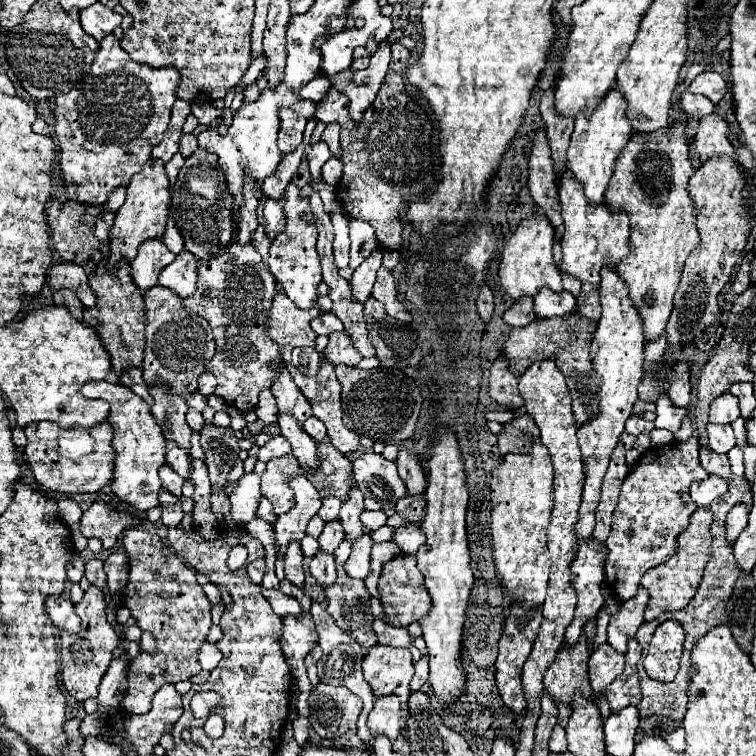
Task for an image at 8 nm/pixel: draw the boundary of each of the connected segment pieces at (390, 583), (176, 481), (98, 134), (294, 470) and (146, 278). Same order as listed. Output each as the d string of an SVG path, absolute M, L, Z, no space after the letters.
M395 556L383 566L381 578L379 578L379 594L383 600L385 614L393 626L409 626L415 620L421 620L425 612L431 608L431 598L421 584L423 576L419 574L419 568L415 564L415 556Z
M169 464L161 466L159 476L161 476L161 482L163 482L163 488L165 488L165 490L169 490L169 492L175 494L175 496L181 496L183 478L181 478L173 468L169 468Z
M109 34L105 40L101 40L101 48L95 54L95 60L91 64L89 74L81 78L81 82L67 94L61 94L55 98L55 124L53 132L59 146L59 170L63 176L63 182L77 184L77 200L89 202L89 204L103 204L107 202L109 194L115 192L119 186L127 186L131 176L137 174L143 166L143 162L151 156L151 150L157 142L161 142L171 116L171 106L177 100L177 86L181 82L181 74L173 66L163 68L149 68L145 64L133 62L129 54L119 46L117 40L113 40L113 34Z
M287 454L287 456L267 462L267 470L261 476L261 492L273 504L275 514L285 514L289 510L289 506L293 508L293 504L295 504L293 490L287 486L287 476L291 476L291 474L311 476L311 472L307 472L307 470L303 472L303 468L299 466L299 462L295 460L293 454Z
M149 238L139 246L137 258L131 262L131 276L133 282L141 290L149 290L157 284L159 272L175 260L175 254L165 246L161 238Z

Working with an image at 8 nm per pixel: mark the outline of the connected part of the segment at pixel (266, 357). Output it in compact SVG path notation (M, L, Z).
M245 170L245 190L243 190L243 206L239 208L239 224L237 224L237 232L235 232L235 242L231 242L215 260L207 260L199 264L199 280L197 280L197 290L193 296L183 300L183 306L187 312L193 312L201 318L205 318L211 328L213 328L213 338L217 344L217 352L211 358L211 362L205 366L207 372L211 372L217 378L217 388L215 394L221 396L229 406L237 408L239 412L249 412L257 406L259 400L259 392L265 388L271 388L273 378L277 378L277 370L281 370L281 366L273 368L271 362L279 360L279 346L265 336L265 328L263 322L267 318L269 306L271 306L271 298L275 294L275 278L269 272L269 268L263 266L263 258L257 252L257 248L253 246L251 238L253 232L257 230L257 218L255 218L255 210L257 210L257 186L253 186L253 182L249 182L249 172Z

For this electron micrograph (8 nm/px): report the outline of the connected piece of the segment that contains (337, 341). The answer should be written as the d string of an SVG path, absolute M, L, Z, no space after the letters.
M345 330L329 336L329 344L325 348L325 356L333 364L347 364L347 366L357 366L361 362L361 358L363 358L357 352L357 348L353 346L351 338L345 334Z

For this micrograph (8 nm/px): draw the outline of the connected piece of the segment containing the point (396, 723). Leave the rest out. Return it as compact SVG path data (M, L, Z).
M379 696L369 714L367 726L373 734L387 734L395 740L401 732L401 702L397 696Z

